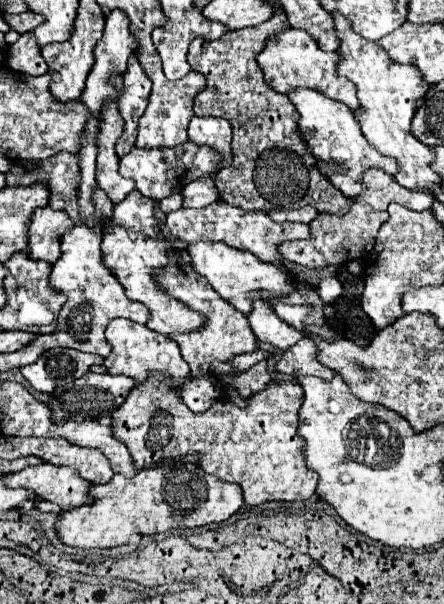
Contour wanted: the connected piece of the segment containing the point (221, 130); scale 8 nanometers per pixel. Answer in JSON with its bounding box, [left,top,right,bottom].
[188,117,232,169]

